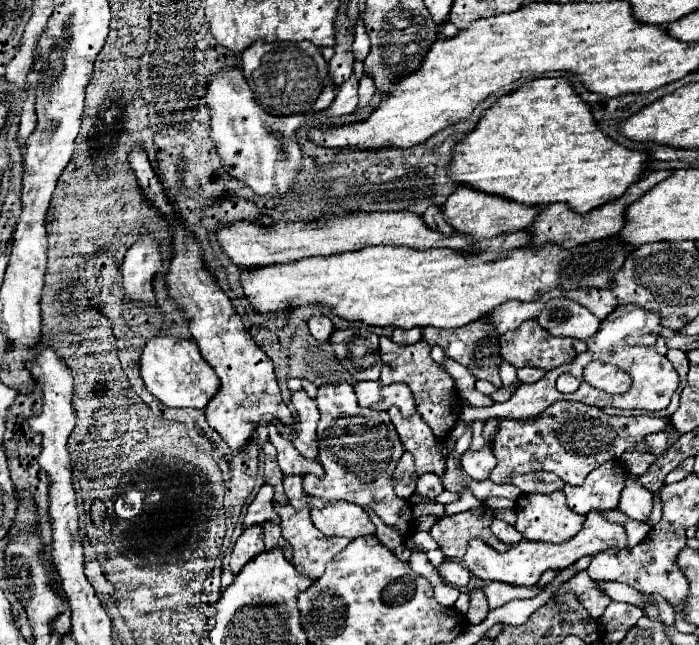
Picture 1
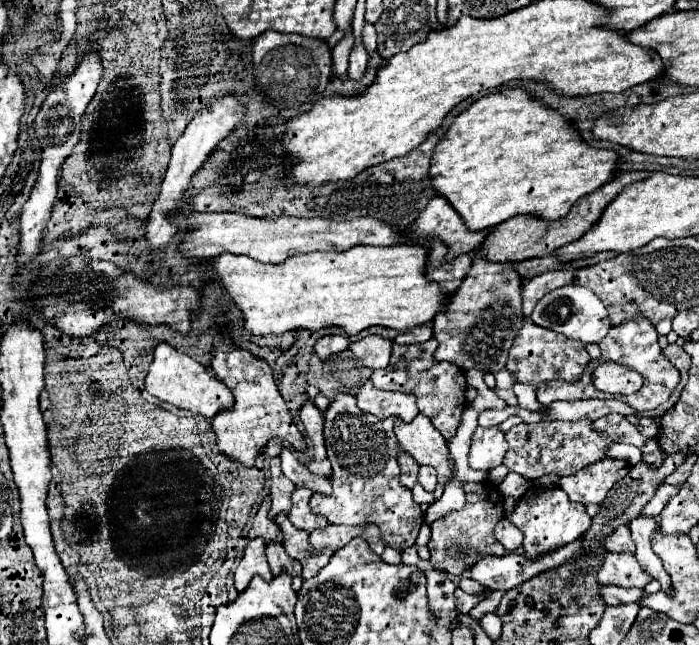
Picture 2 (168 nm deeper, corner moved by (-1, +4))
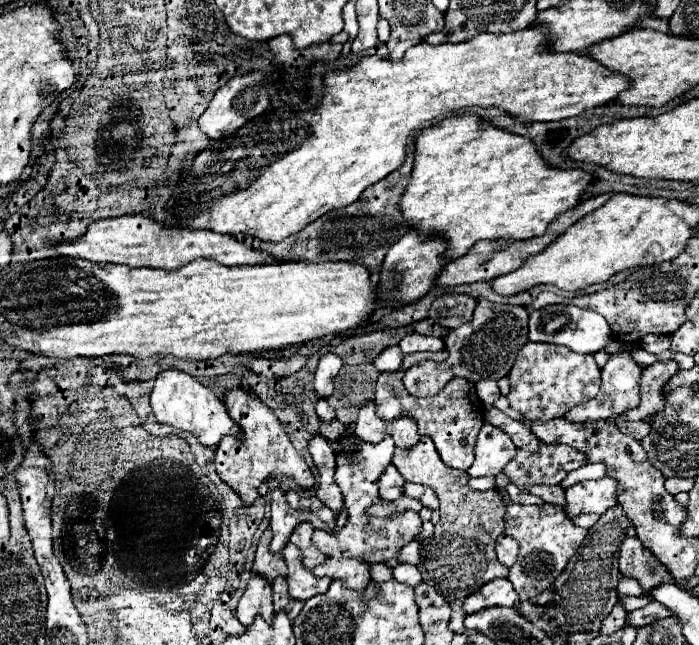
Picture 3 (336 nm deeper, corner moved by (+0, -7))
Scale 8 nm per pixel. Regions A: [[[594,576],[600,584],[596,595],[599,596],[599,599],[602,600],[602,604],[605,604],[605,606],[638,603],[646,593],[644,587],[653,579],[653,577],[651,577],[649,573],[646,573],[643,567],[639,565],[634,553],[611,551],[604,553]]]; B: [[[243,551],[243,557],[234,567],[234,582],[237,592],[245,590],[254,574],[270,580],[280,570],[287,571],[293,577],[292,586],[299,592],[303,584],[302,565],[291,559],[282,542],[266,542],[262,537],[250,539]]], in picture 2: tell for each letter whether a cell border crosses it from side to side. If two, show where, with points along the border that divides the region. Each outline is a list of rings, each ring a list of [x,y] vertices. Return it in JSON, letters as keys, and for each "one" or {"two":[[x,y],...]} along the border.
{"A":{"two":[[600,585],[616,584],[643,589]]},"B":{"two":[[266,542],[265,556],[269,569],[273,574]]}}

